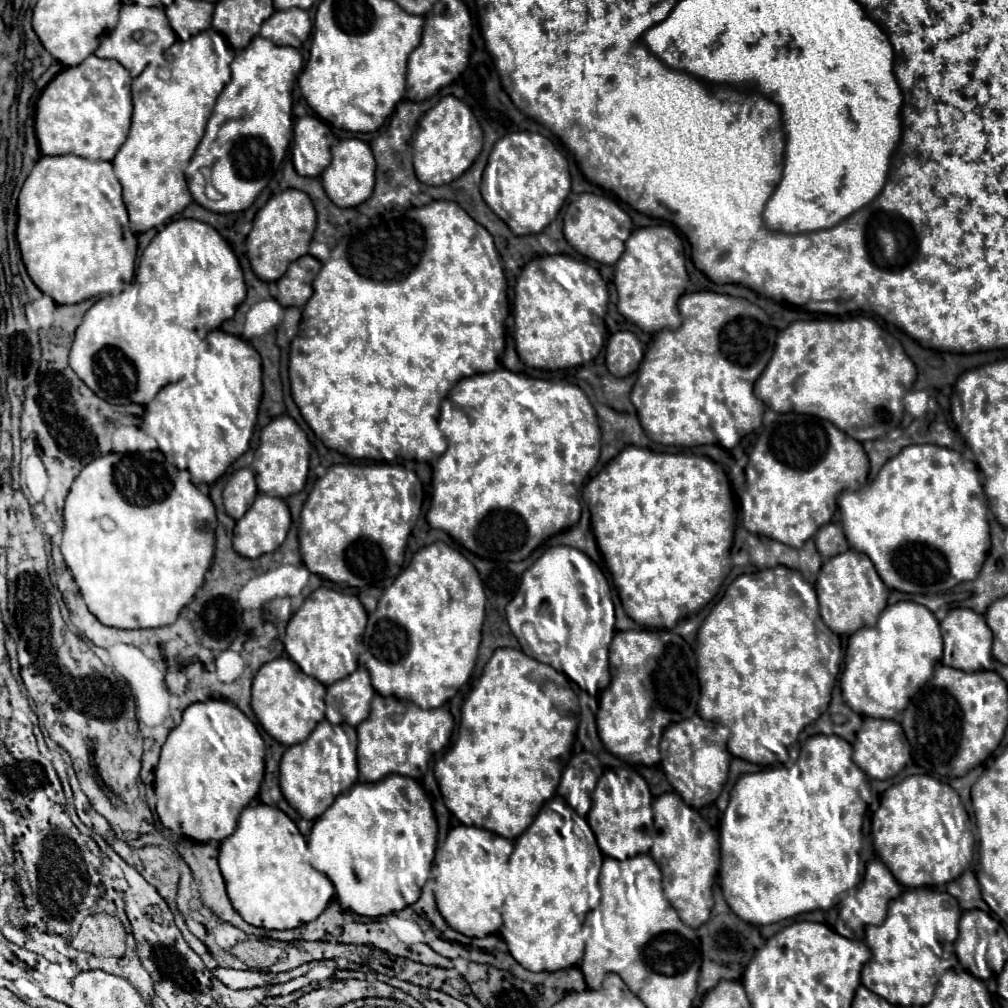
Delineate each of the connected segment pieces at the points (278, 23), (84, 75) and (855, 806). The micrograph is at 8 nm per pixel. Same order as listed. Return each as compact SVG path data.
M292 8L292 10L276 10L272 18L268 18L260 28L260 36L272 40L278 46L300 48L308 40L310 30L312 24L308 12Z
M88 56L82 64L64 68L42 92L36 104L36 138L44 156L74 154L88 160L114 160L130 130L132 76L118 60Z
M824 734L812 736L798 750L796 757L790 758L788 762L776 766L776 768L768 768L768 770L762 770L762 772L740 776L738 782L734 784L732 792L730 792L730 804L728 804L728 808L722 816L722 826L720 826L720 852L722 852L720 886L722 886L724 898L726 898L728 906L734 910L734 914L738 914L744 922L752 922L752 924L758 924L758 926L774 924L774 922L792 918L792 916L802 914L802 912L828 910L834 904L838 904L846 896L846 892L860 882L861 869L858 869L858 867L859 863L861 865L862 820L864 820L864 812L867 811L869 806L865 798L872 798L868 778L852 762L852 746L840 736L828 736L828 742L824 742Z

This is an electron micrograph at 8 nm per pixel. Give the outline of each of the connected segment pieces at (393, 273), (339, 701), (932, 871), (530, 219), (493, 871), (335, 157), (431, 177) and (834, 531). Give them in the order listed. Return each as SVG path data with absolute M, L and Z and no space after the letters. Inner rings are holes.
M436 200L420 208L396 208L384 216L370 220L368 228L352 228L336 248L332 258L322 266L314 280L314 294L302 310L300 334L292 340L290 346L290 390L296 406L300 408L302 418L314 430L314 434L324 442L324 446L346 454L350 458L368 458L378 462L394 460L416 460L432 462L440 458L446 450L446 440L438 428L438 410L440 402L448 396L448 390L466 376L480 372L492 372L498 368L498 358L504 352L504 324L509 312L506 294L507 283L502 270L501 257L494 244L494 239L486 228L474 222L456 202Z
M360 668L348 678L334 682L326 690L326 718L332 724L358 726L368 718L370 700L374 688L370 684L370 674Z
M928 774L908 776L900 784L890 786L881 795L880 807L872 816L872 836L878 858L888 866L894 878L906 888L946 884L958 878L972 860L972 848L974 848L972 826L958 792Z
M512 132L500 138L488 158L482 178L482 198L516 236L540 234L560 212L570 194L566 158L538 132Z
M460 824L448 832L444 844L438 845L434 894L438 910L452 930L474 938L504 930L502 906L510 894L510 856L516 840L518 838L506 840L490 830Z
M348 138L332 146L330 152L332 152L332 162L322 174L322 184L328 198L340 208L354 208L364 200L368 200L374 188L374 170L376 170L376 162L370 146L360 138Z
M444 96L420 120L412 141L413 166L420 182L428 186L450 184L460 178L482 150L482 130L472 110L454 96Z
M826 524L816 534L816 548L824 558L832 558L836 554L842 554L850 550L848 540L838 524Z

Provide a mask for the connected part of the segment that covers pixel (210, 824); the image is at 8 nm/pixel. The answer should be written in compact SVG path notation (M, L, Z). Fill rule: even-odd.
M206 700L206 702L196 702L192 706L188 706L182 714L182 722L168 734L164 746L162 746L162 754L160 754L160 762L155 767L155 779L154 779L154 792L156 792L156 812L158 812L158 818L160 822L170 828L172 832L180 834L180 836L188 836L196 842L210 842L210 840L224 840L228 838L228 834L232 834L232 830L236 828L236 822L238 822L238 816L240 812L250 804L250 800L258 794L260 790L260 784L262 784L262 778L264 778L264 756L266 756L266 746L264 746L264 740L258 732L258 728L242 714L240 708L236 708L234 704L226 702L226 700Z

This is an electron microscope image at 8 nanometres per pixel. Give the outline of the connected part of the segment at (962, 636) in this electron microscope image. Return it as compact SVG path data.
M952 608L948 616L940 622L940 632L944 636L944 656L942 662L946 666L976 672L976 670L990 670L992 668L992 632L984 622L984 616L968 610L968 608Z

